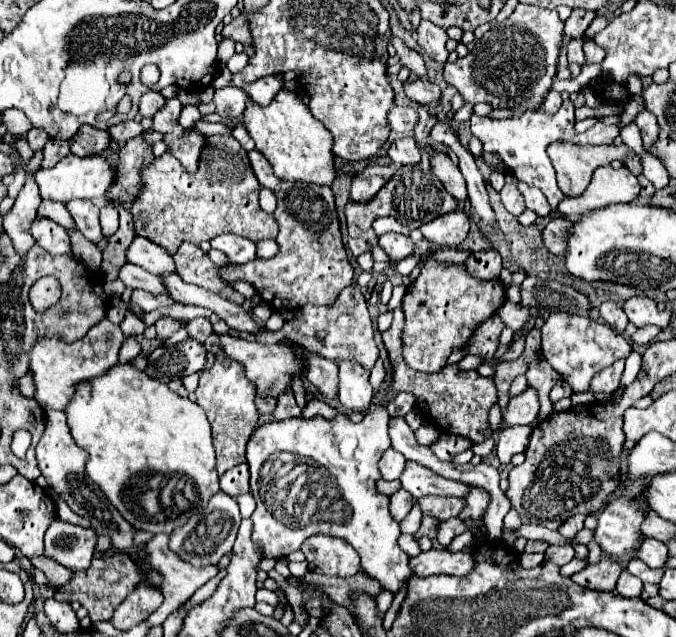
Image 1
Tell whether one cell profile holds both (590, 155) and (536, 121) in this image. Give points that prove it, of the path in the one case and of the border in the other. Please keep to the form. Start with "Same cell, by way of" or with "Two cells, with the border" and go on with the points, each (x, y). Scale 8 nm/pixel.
Two cells, with the border (567, 197), (567, 194), (564, 194), (558, 186), (555, 168), (547, 153), (548, 146), (560, 142), (569, 142), (578, 146), (613, 145)

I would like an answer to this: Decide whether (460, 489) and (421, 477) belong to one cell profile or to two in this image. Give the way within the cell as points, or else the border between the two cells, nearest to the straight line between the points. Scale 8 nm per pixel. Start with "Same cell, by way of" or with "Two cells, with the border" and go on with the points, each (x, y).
Same cell, by way of (441, 484)

